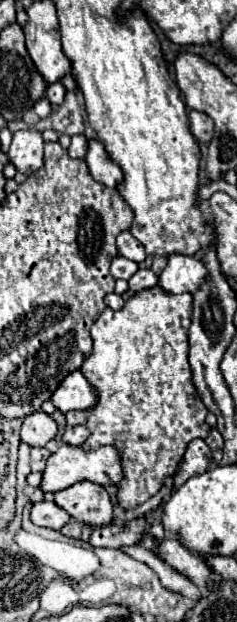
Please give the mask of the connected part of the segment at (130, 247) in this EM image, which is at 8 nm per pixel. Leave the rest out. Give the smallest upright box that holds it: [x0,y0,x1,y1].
[116,231,146,263]

